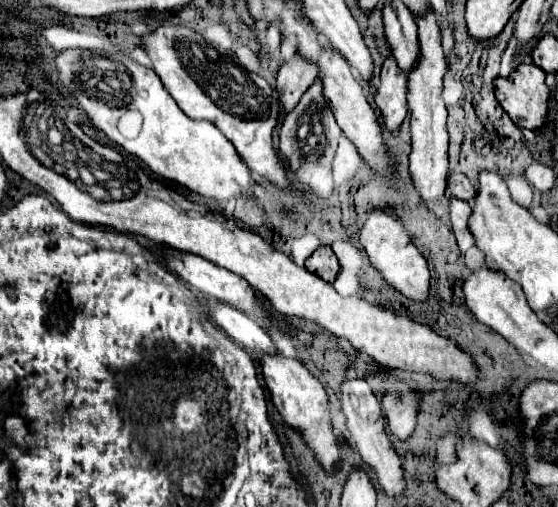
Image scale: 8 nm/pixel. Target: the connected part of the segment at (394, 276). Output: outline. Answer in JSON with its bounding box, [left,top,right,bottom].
[361,211,429,301]

